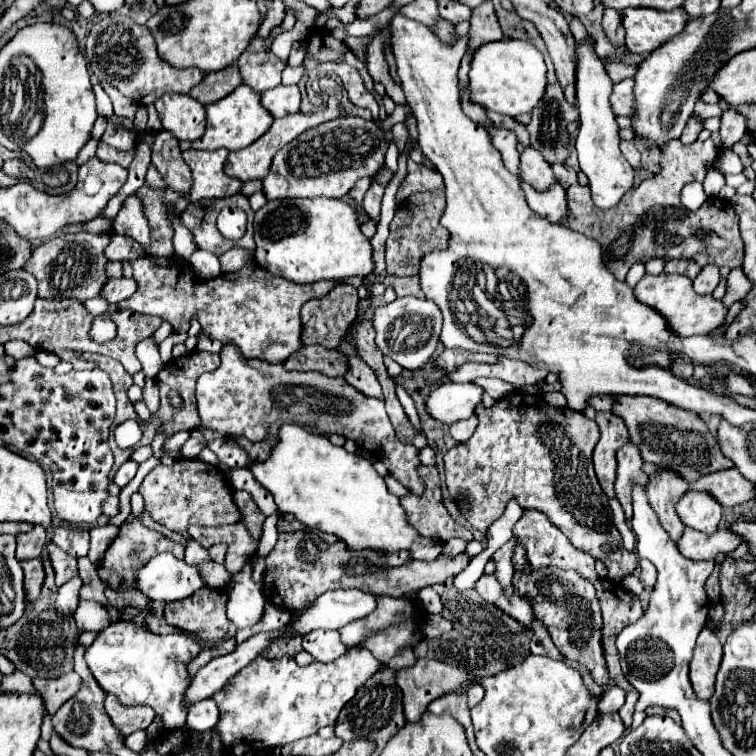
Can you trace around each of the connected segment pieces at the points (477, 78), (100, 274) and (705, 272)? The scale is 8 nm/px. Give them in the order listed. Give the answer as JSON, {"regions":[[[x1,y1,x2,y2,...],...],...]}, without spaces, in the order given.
{"regions":[[[504,38,498,42,488,42,474,52,472,68,470,68,470,96,472,102,482,104,484,108,518,116,524,112,532,112,540,102,546,90,546,64,542,54,524,40]],[[60,234,36,250,32,250,30,260,24,264,24,270,38,280,38,296,42,298,78,298,88,300,100,294,106,276,108,258,104,258,104,246,108,246,110,234]],[[704,266,702,272,694,278,694,290,698,294,712,294,712,290,718,286,718,268,716,266]]]}

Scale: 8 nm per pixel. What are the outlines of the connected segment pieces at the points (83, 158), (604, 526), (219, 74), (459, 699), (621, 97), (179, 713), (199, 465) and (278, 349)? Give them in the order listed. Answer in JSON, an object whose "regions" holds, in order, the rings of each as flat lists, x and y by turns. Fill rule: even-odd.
{"regions":[[[91,139,86,143,84,148,79,152,76,162,78,166,83,165,89,159,96,156,96,150,100,139]],[[520,390,504,396,492,408,478,406,476,416,480,422,472,438,468,438,468,442,464,444,456,444,444,456,446,486,452,498,456,500,460,494,468,494,468,498,472,500,472,510,470,514,464,514,464,518,476,530,486,534,488,526,504,512,508,498,516,496,524,510,534,508,544,512,554,522,554,526,558,526,568,536,572,546,592,554,596,560,602,560,608,570,608,580,620,582,624,576,630,576,636,568,636,556,634,552,624,550,622,536,612,522,608,496,602,492,592,468,592,450,600,436,598,424,594,420,588,420,582,412,570,408,554,408,544,402,542,396,526,394]],[[232,64,224,70,216,70,212,74,206,74,204,80,190,90,190,96,196,98,198,102,212,104,212,102,228,96,230,92,234,92,240,84,242,84,240,70,236,64]],[[466,690,452,692,452,694,446,694,444,698,438,698,436,702,432,702,428,706,428,712,430,714,448,714,448,716,456,718,464,726,468,742,474,742,474,732,472,732,472,722,470,722,470,710,468,710,468,704,466,704]],[[626,78,618,84,614,84,614,92,610,96,610,102,612,102,612,108,614,108,614,114,616,116,632,116,632,90,634,90,634,80,632,78]],[[116,622,100,632,86,650,86,662,98,684,120,698,122,704,148,704,164,718,166,728,180,728,186,720,182,696,190,684,186,664,202,650,196,638,188,634,152,634,132,622]],[[176,460,172,466,156,466,146,474,140,494,144,498,146,512,162,526,174,532,186,532,190,524,196,526,224,526,236,524,240,512,232,500,232,486,226,484,224,476,216,466,194,460]],[[144,256,132,262,134,268,134,278,138,282,138,290,128,298,118,304,118,310,134,310,142,314,154,314,164,320,168,320,176,330,186,332,188,330,188,320,192,314,198,316,200,326,204,332,208,332,212,338,220,340,222,344,234,342,240,352,246,358,258,358,270,364,282,364,288,356,292,356,296,350,300,350,302,344,302,322,300,322,300,308,304,302,310,298,325,296,330,288,338,285,337,280,318,281,308,286,298,286,294,282,288,282,286,278,278,278,262,270,260,266,244,266,240,272,234,274,220,274,218,278,212,280,196,280,192,274,192,268,188,262,180,260,178,256,170,258,156,258,156,256]]]}

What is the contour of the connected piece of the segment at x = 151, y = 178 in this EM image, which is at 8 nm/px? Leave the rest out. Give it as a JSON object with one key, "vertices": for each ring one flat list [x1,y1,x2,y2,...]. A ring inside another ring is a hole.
{"vertices":[[152,164,146,170,146,184,148,184,148,188,154,188,154,190,166,190,168,188,168,186,164,186,164,178,160,178,160,172]]}

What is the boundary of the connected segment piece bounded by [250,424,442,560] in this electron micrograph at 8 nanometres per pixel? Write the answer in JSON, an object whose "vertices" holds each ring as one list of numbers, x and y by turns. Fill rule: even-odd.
{"vertices":[[280,426,278,444,262,464,250,466,254,478,272,492,278,514,292,514,304,526,334,534,348,544,350,550,374,548,386,554,408,548,412,558,436,560,442,552,442,544,430,538,420,538,418,532,408,526,406,514,396,496,386,488,384,478,372,468,372,462,364,456,346,452,342,446,334,446,326,436,306,432,302,426]]}

